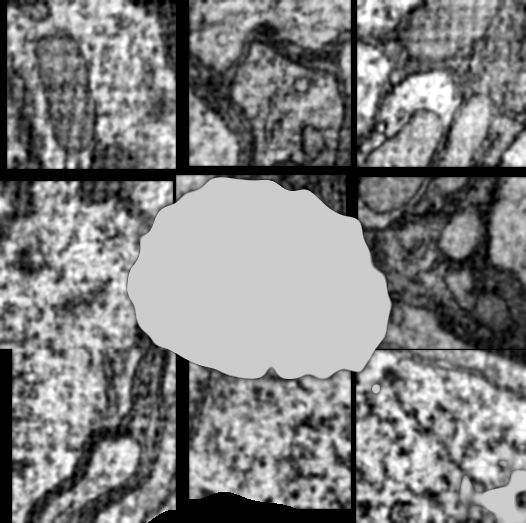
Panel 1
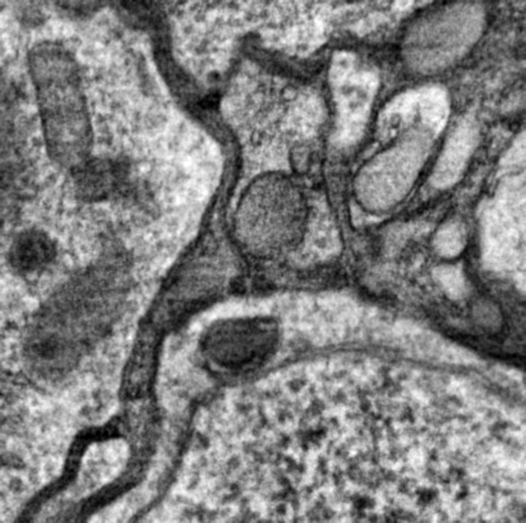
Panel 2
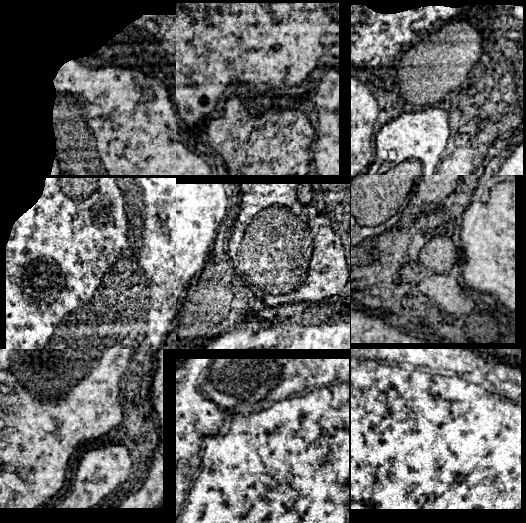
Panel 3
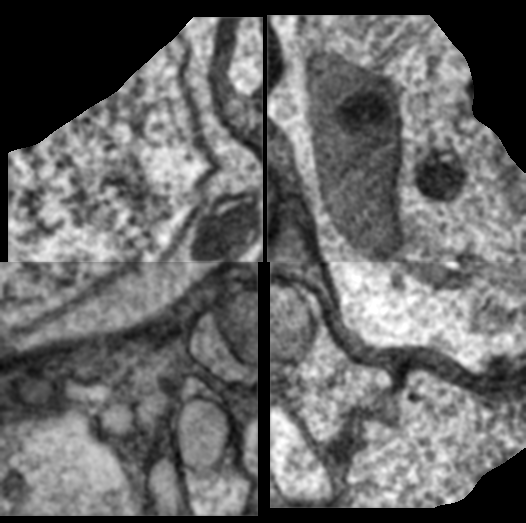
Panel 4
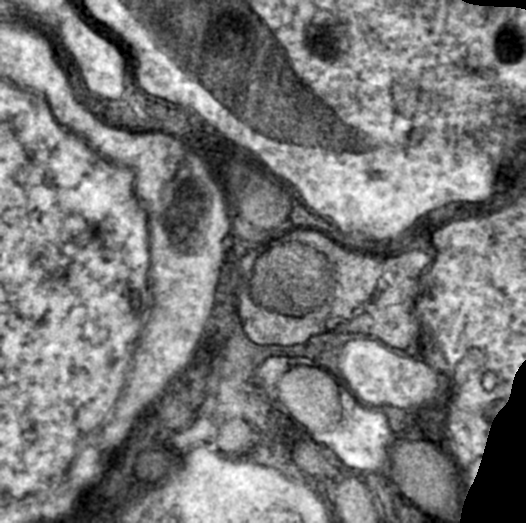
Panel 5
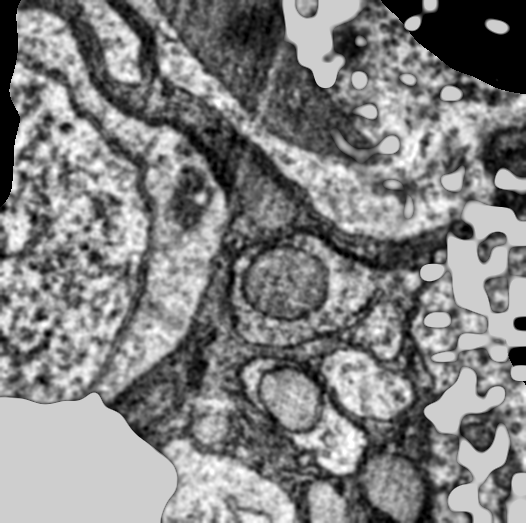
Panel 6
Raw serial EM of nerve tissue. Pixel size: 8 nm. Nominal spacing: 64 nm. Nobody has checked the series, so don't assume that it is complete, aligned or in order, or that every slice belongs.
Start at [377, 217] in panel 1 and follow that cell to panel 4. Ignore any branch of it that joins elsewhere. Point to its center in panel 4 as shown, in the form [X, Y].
[196, 387]

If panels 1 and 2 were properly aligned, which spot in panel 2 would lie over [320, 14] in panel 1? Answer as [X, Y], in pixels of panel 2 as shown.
[307, 22]

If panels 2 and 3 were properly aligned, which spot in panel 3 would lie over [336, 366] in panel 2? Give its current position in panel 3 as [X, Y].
[342, 395]

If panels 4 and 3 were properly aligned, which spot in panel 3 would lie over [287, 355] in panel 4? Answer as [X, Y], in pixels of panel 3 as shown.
[287, 219]

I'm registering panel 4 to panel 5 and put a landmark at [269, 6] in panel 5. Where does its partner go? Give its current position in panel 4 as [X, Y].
[414, 117]

